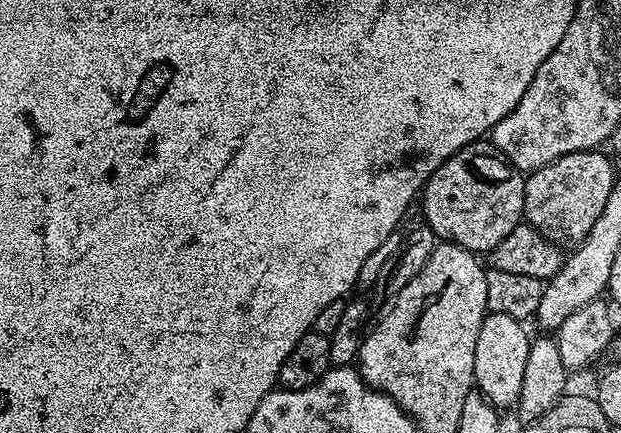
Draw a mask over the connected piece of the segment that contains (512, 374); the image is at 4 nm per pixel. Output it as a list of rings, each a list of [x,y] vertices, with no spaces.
[[[489,313],[482,321],[482,329],[478,329],[478,341],[474,345],[474,373],[472,378],[481,395],[497,409],[515,408],[522,389],[522,373],[528,360],[528,344],[530,335],[524,332],[525,324],[514,317],[506,317],[506,313]]]

